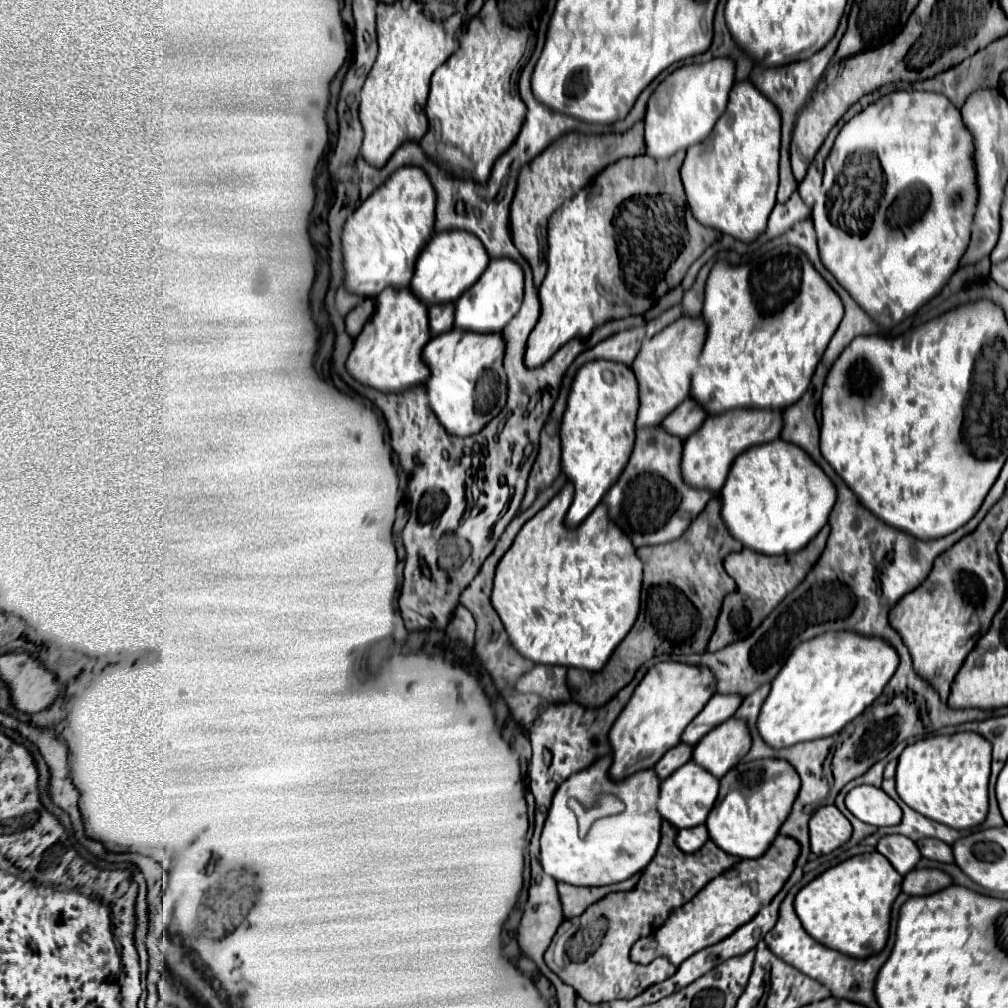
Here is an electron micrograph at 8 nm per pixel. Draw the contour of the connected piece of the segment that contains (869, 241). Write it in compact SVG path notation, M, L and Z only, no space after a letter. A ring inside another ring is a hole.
M930 91L888 93L842 127L826 159L824 183L812 209L822 263L878 325L894 327L940 293L958 269L968 247L976 203L974 143L960 111L944 95ZM866 151L878 159L882 173L866 175L862 167L856 167L856 173L854 167L844 171L850 155Z

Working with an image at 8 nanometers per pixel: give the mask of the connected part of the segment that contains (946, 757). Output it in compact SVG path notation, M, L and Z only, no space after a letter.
M954 733L920 739L908 745L896 769L896 791L900 799L920 815L952 829L978 827L988 813L992 745L976 733Z

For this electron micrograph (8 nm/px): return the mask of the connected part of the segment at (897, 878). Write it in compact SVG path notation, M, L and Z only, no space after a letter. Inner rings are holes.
M878 851L856 855L830 867L796 895L794 909L808 935L844 955L866 959L880 953L888 941L890 909L900 895L902 875Z

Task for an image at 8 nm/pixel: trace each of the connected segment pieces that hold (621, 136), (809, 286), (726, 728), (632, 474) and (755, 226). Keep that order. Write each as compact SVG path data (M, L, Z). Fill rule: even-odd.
M636 123L626 133L608 133L602 137L580 135L574 153L574 167L568 169L570 185L586 187L588 181L610 163L638 153L644 153L644 123Z
M776 247L772 255L760 263L734 267L720 259L706 281L706 301L702 311L708 325L708 339L692 377L692 397L708 415L728 409L784 409L794 405L810 385L814 369L828 347L836 327L844 317L844 305L838 293L812 267L798 247Z
M730 717L700 739L692 759L720 779L750 751L750 747L752 737L746 721Z
M660 425L636 431L636 445L620 479L604 495L610 519L632 539L636 547L660 545L684 535L692 519L712 499L708 491L696 491L680 479L682 439L668 435Z
M750 81L734 83L730 101L724 115L716 121L712 135L696 147L688 147L682 165L682 183L686 189L688 205L694 217L708 227L720 229L744 243L752 243L766 229L768 215L776 203L778 187L778 159L780 159L780 113L770 99L764 99Z

